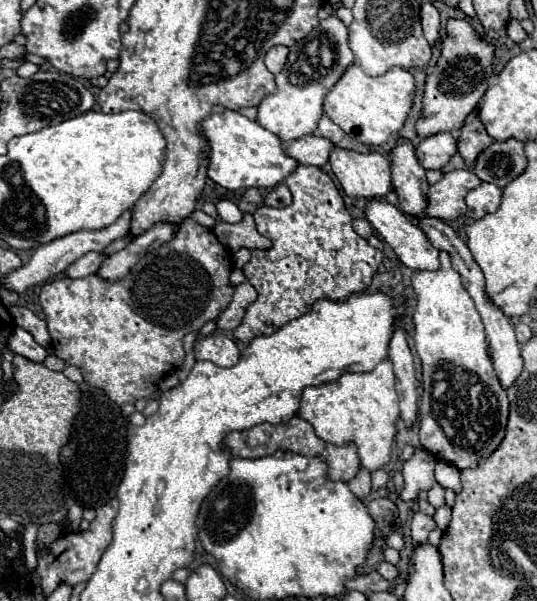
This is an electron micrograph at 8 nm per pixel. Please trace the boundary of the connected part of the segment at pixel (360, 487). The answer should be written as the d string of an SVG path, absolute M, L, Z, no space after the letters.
M362 468L350 482L348 482L348 486L350 486L350 490L360 498L360 500L364 500L368 494L370 494L370 490L372 490L372 482L370 482L370 472L366 470L366 468Z

